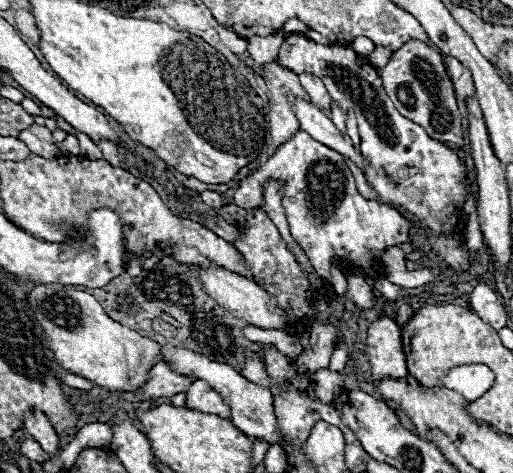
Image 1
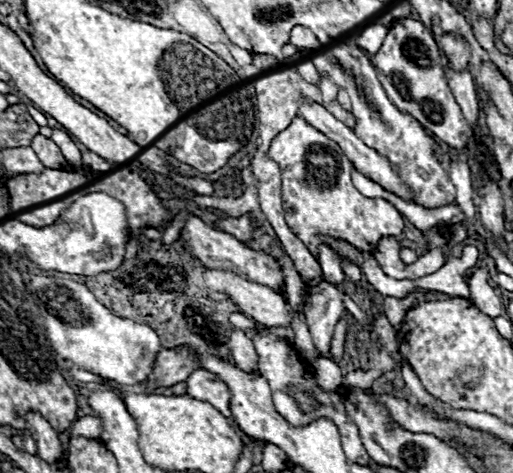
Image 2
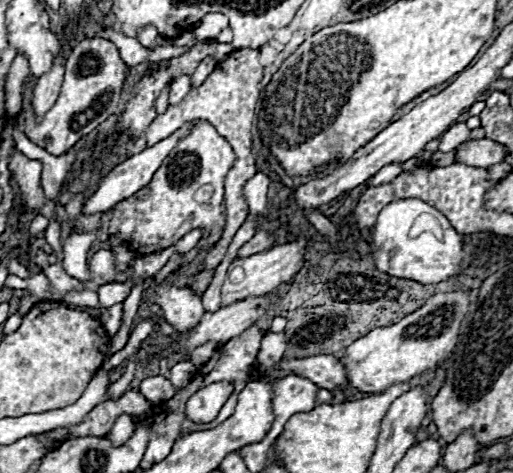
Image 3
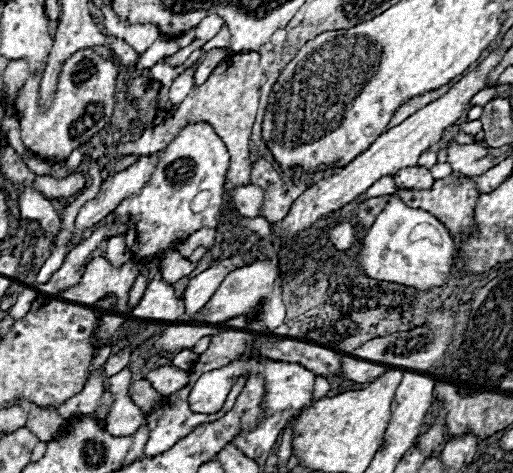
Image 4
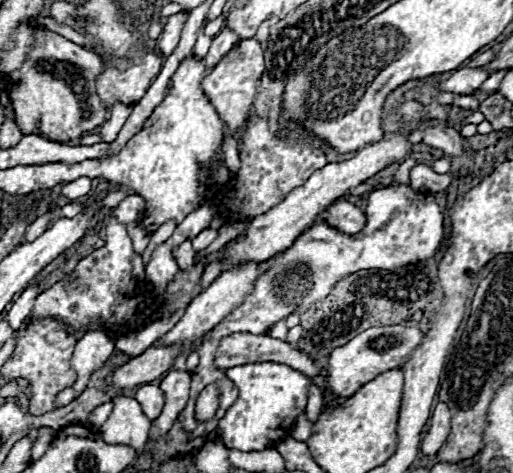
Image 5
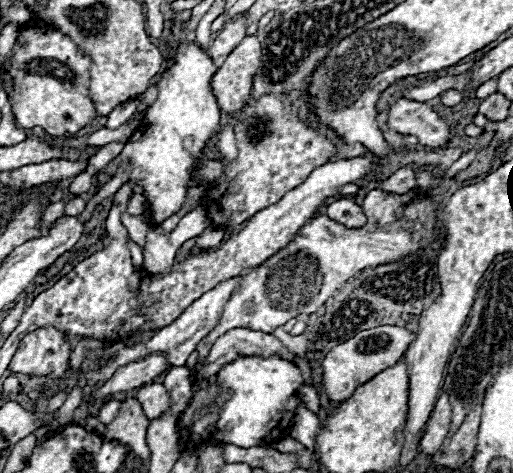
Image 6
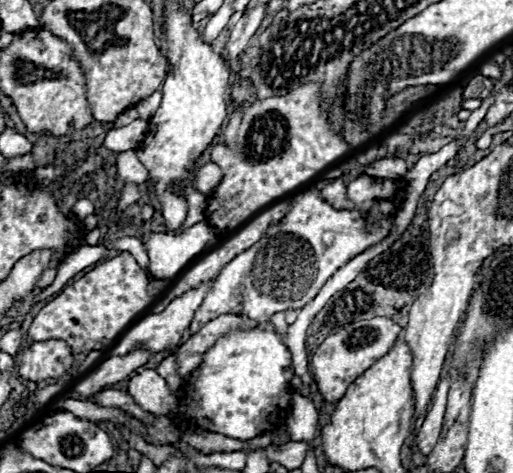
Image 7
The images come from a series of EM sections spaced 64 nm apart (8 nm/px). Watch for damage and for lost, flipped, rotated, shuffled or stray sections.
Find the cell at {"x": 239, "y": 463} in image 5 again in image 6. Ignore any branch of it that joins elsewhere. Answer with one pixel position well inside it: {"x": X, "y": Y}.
{"x": 279, "y": 465}

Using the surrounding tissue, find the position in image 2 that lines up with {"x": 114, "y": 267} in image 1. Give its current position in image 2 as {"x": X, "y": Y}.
{"x": 109, "y": 257}

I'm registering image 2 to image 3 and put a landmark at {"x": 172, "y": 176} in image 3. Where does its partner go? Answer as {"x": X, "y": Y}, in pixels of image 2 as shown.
{"x": 335, "y": 166}

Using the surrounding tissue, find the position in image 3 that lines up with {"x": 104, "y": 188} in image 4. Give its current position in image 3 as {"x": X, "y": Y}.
{"x": 106, "y": 180}

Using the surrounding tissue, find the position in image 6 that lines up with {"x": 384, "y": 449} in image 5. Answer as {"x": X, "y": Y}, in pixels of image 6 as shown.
{"x": 384, "y": 449}

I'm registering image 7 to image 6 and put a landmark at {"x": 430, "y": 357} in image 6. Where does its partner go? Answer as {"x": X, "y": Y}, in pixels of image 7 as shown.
{"x": 426, "y": 351}

